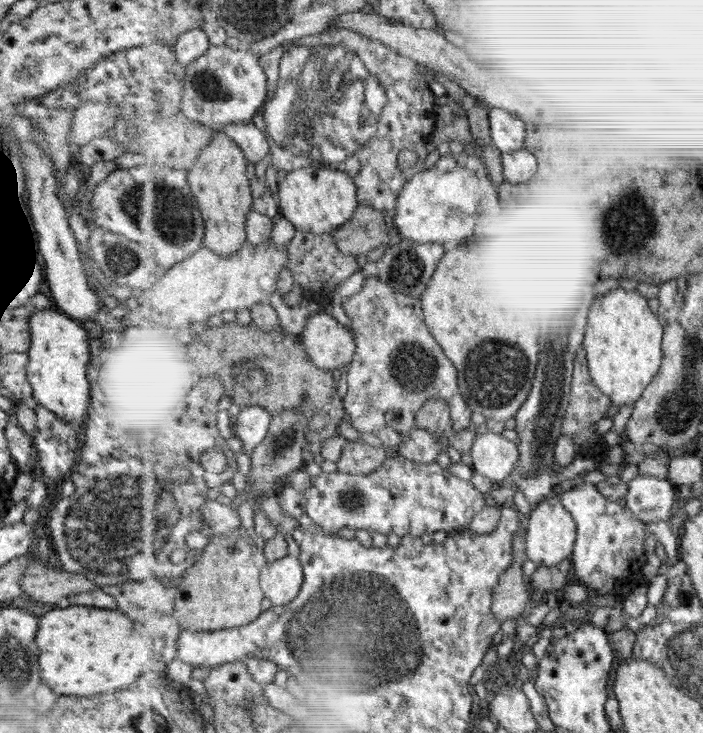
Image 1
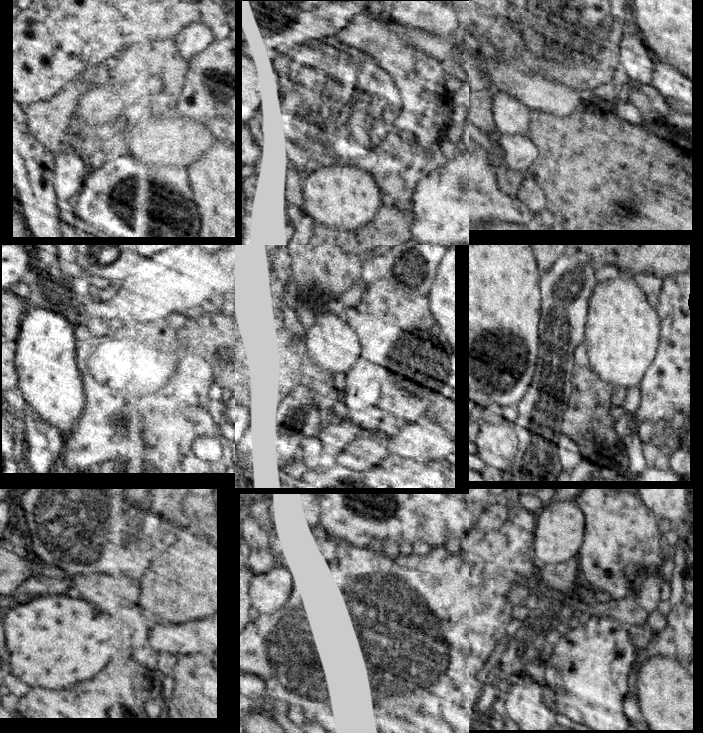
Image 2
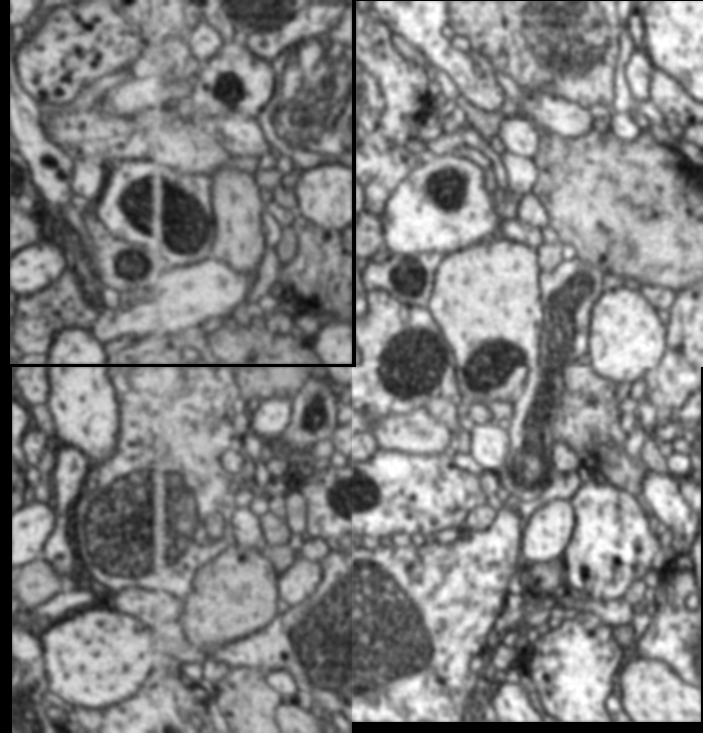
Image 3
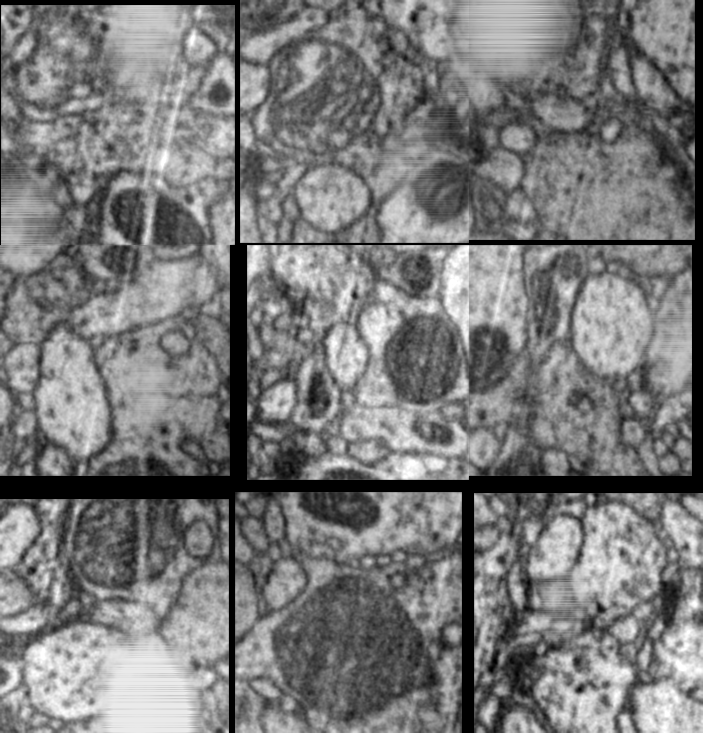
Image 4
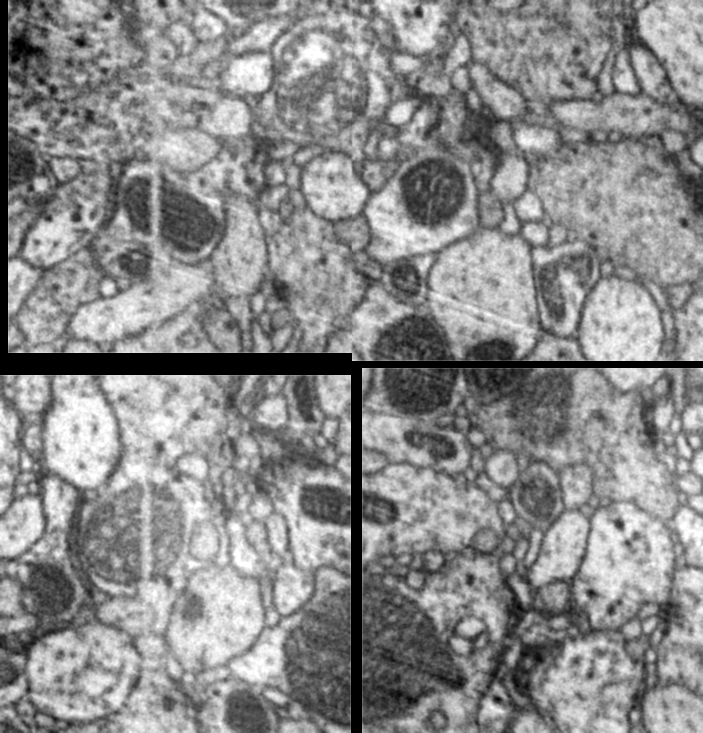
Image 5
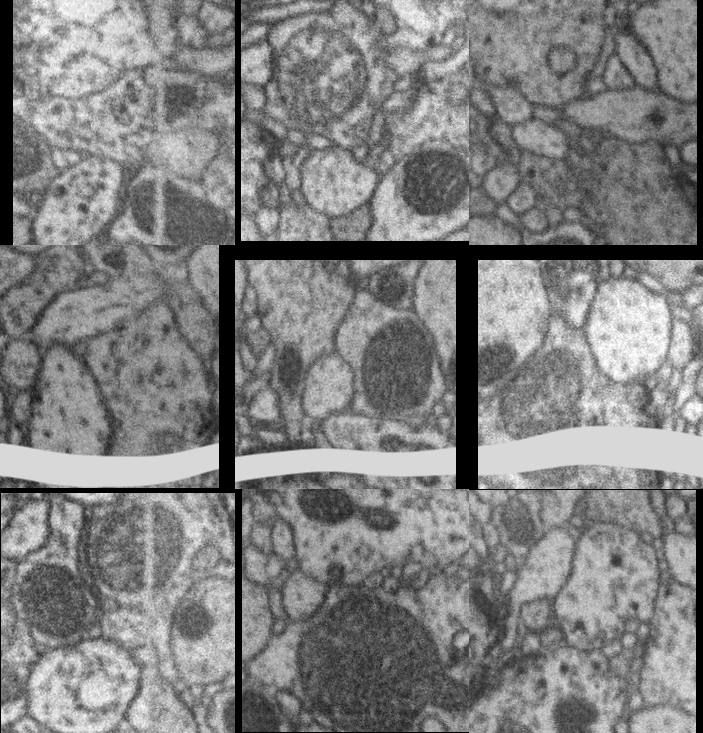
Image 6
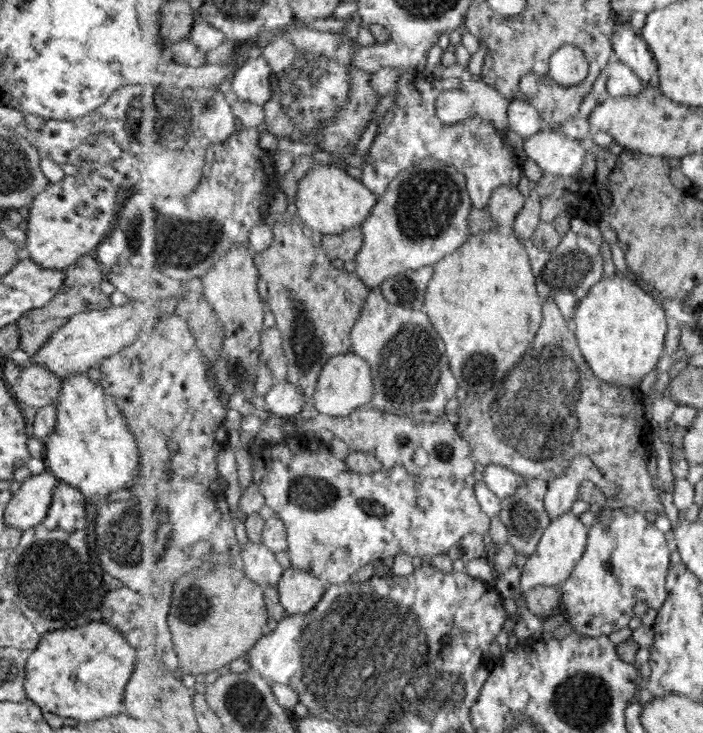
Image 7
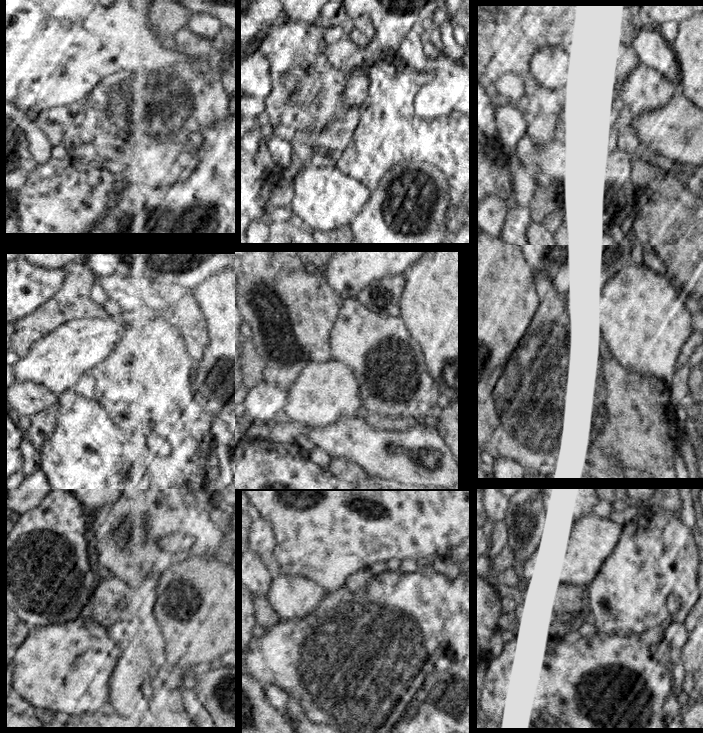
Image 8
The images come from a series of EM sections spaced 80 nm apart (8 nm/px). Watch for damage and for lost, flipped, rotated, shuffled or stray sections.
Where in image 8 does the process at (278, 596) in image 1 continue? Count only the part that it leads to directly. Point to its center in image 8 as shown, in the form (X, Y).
(294, 596)

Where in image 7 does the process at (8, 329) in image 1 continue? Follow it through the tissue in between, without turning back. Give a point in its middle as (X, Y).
(80, 292)

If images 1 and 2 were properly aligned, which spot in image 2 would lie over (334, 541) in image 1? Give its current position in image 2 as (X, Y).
(355, 543)

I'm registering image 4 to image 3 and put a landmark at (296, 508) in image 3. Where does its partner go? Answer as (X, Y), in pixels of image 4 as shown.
(277, 511)

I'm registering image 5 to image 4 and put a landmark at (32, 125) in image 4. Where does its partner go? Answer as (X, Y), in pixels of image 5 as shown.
(39, 107)

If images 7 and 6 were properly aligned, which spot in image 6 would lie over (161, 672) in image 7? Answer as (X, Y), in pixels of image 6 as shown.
(162, 690)

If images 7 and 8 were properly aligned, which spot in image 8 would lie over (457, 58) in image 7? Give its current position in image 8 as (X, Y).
(433, 52)

